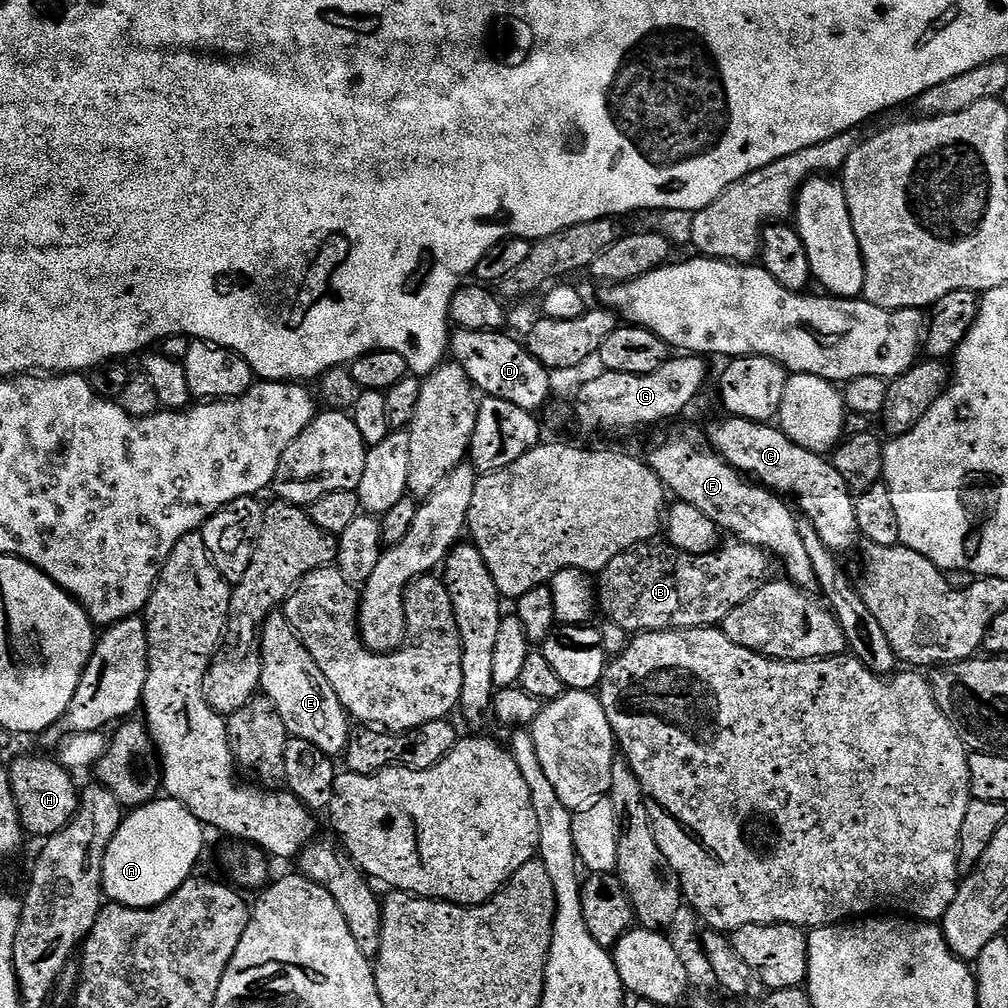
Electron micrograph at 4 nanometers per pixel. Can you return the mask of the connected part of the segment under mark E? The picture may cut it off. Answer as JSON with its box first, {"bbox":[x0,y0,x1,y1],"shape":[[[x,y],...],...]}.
{"bbox":[259,610,350,758],"shape":[[[277,610],[269,616],[260,629],[260,687],[259,691],[274,702],[282,722],[286,722],[289,737],[305,739],[313,743],[331,758],[338,757],[348,747],[350,717],[340,704],[334,686],[318,670],[318,662],[310,658],[310,650],[300,640],[300,636],[290,626],[283,611]]]}

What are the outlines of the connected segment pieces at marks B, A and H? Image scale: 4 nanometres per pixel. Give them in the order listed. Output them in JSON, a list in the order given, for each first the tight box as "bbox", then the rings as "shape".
[{"bbox":[598,542,773,634],"shape":[[[728,542],[705,556],[691,556],[667,543],[638,544],[628,552],[618,554],[598,574],[598,608],[603,619],[622,626],[629,634],[641,632],[669,632],[687,628],[710,628],[723,625],[726,614],[746,602],[770,579],[773,557],[762,548],[743,542]]]},{"bbox":[104,798,206,908],"shape":[[[157,798],[150,804],[141,804],[140,807],[131,809],[120,823],[118,834],[114,834],[114,838],[106,850],[106,858],[104,859],[105,897],[111,903],[124,904],[128,908],[153,908],[162,902],[166,902],[170,898],[170,894],[174,894],[178,890],[178,886],[182,886],[187,880],[193,879],[195,872],[192,871],[195,870],[196,863],[199,862],[200,855],[204,852],[204,832],[206,833],[205,825],[201,824],[198,818],[194,818],[194,814],[190,814],[190,810],[186,810],[186,806],[182,806],[182,802],[171,798]]]},{"bbox":[8,756,80,838],"shape":[[[20,756],[16,761],[11,761],[8,769],[20,821],[29,837],[47,838],[58,834],[80,811],[80,792],[78,784],[76,788],[72,781],[73,773],[55,759],[52,760],[43,760],[40,756]]]}]

